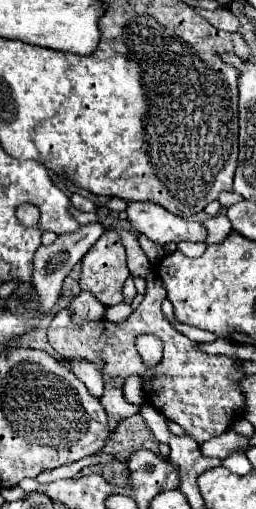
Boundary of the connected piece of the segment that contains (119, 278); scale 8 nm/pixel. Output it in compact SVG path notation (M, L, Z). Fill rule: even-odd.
M106 230L104 236L82 258L80 288L90 290L102 304L114 306L124 300L122 286L130 276L124 244L114 230Z

